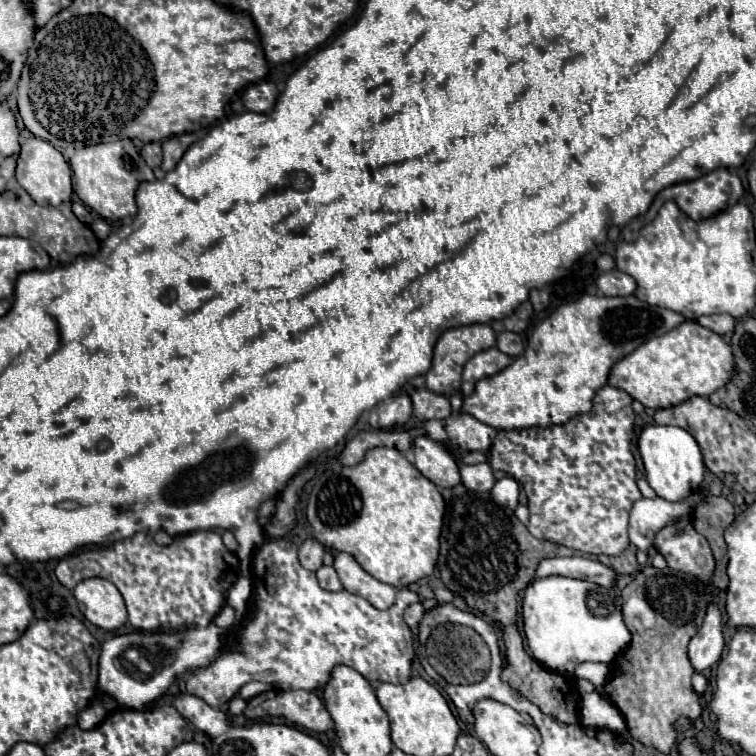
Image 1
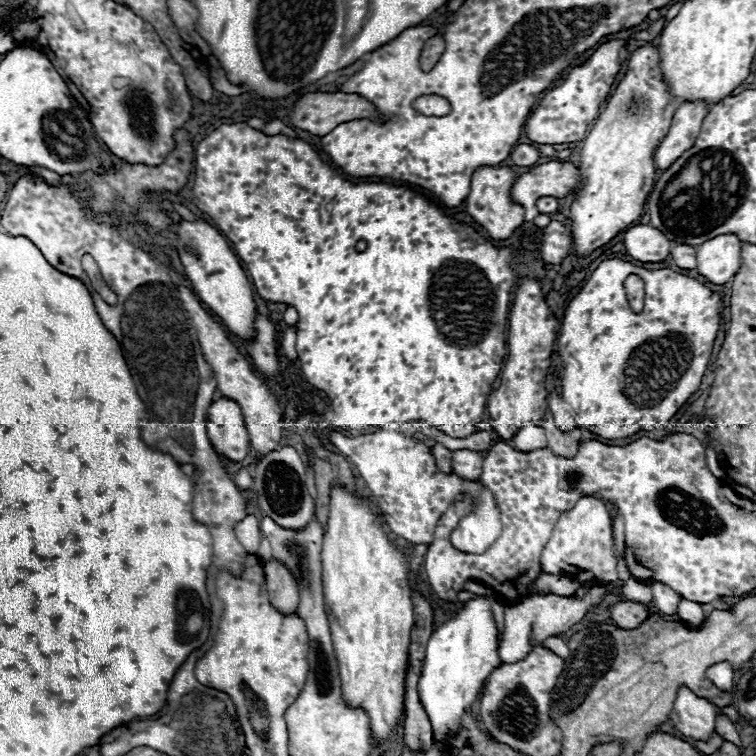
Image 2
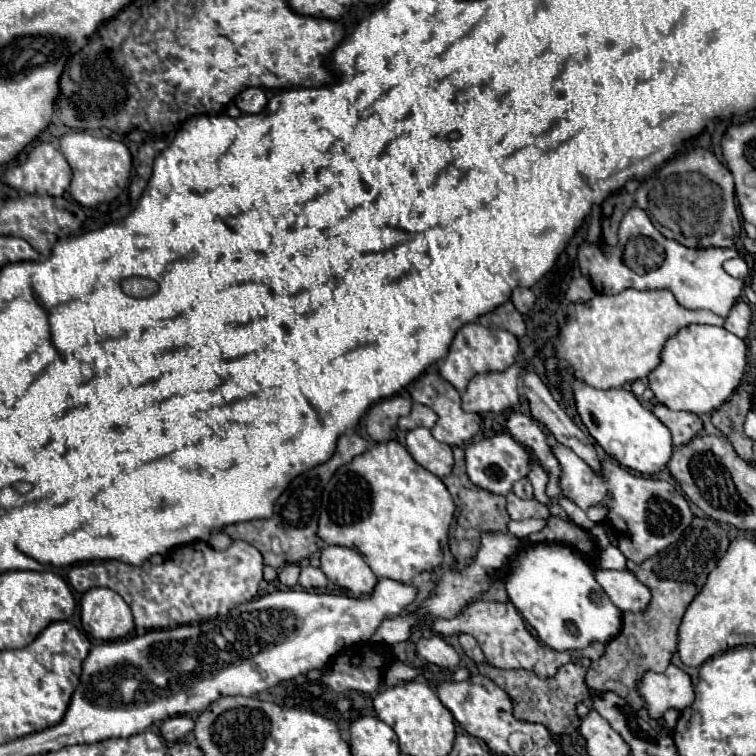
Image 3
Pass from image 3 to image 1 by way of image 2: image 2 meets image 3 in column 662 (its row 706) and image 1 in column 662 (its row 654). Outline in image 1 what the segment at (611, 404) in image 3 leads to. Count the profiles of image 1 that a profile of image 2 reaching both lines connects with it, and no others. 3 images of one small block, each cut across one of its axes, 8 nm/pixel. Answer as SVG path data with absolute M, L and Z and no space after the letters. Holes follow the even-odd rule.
M658 424L644 426L638 436L638 450L644 462L646 480L656 492L656 496L668 502L678 502L688 498L694 490L698 490L704 478L704 462L700 446L692 438L692 434L688 434L678 426L658 426Z

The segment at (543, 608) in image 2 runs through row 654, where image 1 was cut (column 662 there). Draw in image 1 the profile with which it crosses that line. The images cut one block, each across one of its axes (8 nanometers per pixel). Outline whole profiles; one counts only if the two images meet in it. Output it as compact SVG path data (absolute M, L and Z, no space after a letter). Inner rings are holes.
M692 494L682 502L666 502L662 498L634 502L630 510L630 524L628 524L630 542L638 550L648 552L652 548L654 534L660 528L676 522L680 516L690 514L698 502L702 502L700 494Z

